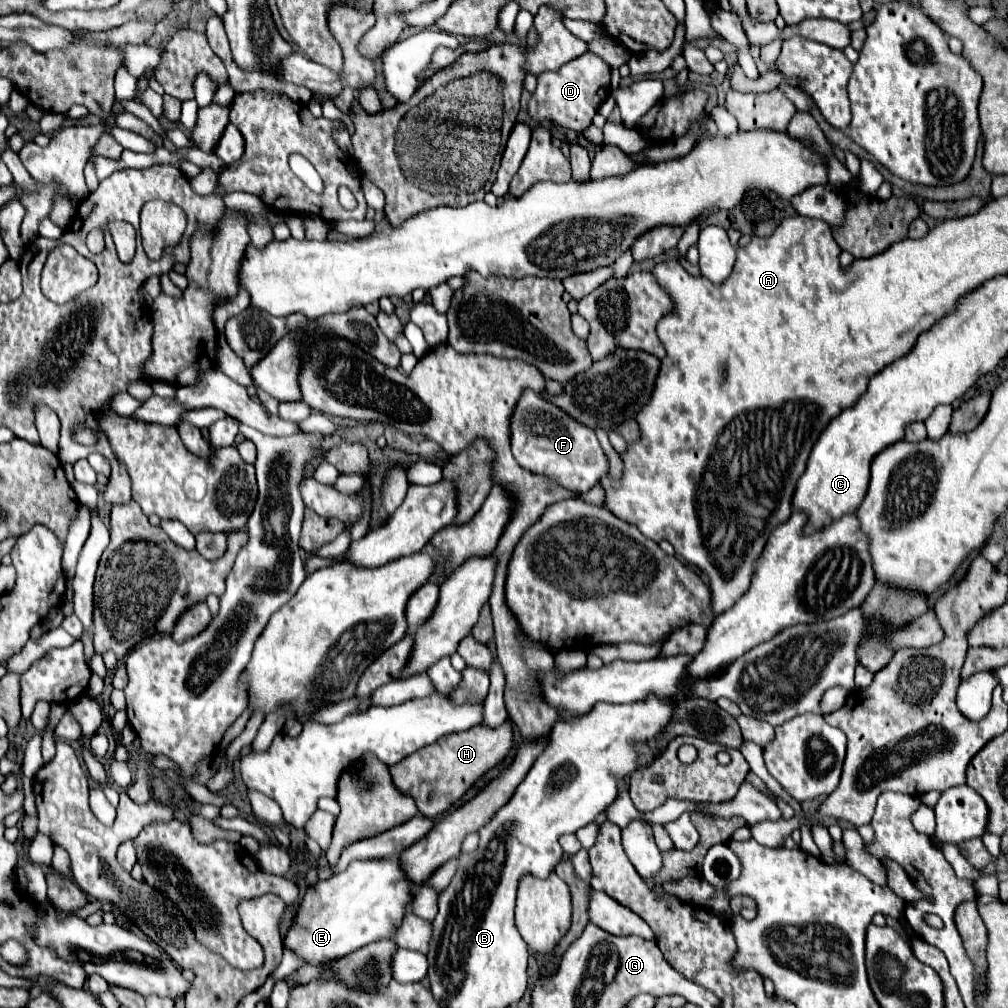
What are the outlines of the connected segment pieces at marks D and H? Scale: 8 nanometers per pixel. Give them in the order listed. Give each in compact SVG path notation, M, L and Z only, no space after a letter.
M587 52L579 58L567 62L555 72L543 72L537 78L537 90L529 100L527 112L535 124L541 124L545 120L559 124L563 128L583 132L592 123L593 116L599 110L599 104L607 98L609 90L609 72L611 68L605 64L603 58Z
M511 720L499 726L499 730L483 730L481 726L475 726L465 732L447 734L439 738L439 742L433 742L431 746L409 754L407 758L403 758L403 762L391 766L391 776L401 792L415 798L417 808L423 816L437 818L445 814L473 786L479 776L483 776L489 768L501 762L509 754L511 744Z

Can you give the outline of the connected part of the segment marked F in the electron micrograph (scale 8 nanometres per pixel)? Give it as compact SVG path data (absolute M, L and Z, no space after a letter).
M531 390L521 396L511 418L511 450L525 470L545 474L561 486L579 492L589 492L609 470L609 460L599 446L595 432L587 426L579 426L579 422L567 418L563 410L543 402L543 398Z

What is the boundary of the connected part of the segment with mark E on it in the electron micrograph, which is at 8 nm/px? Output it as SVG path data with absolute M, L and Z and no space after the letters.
M393 854L389 858L375 858L375 860L355 860L347 866L345 872L333 874L329 880L321 880L317 882L315 888L309 888L305 892L305 898L295 916L295 926L287 932L283 942L287 948L303 956L309 964L319 964L323 960L339 958L367 944L379 940L391 940L397 928L401 926L409 904L411 904L411 882L401 868L399 854Z

